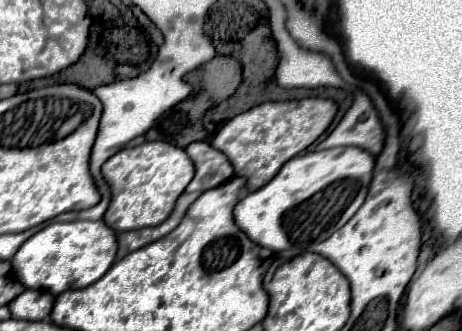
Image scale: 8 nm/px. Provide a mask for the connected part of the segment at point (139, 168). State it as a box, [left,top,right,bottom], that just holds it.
[101,140,195,232]

